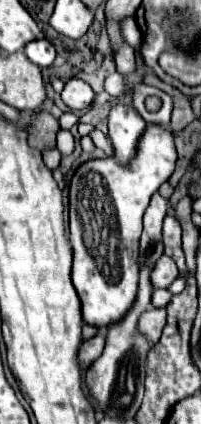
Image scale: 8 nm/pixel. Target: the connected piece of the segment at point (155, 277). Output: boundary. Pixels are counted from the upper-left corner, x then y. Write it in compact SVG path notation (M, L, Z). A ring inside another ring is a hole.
M161 256L159 262L155 262L151 272L151 282L155 288L167 288L177 278L177 266L169 256Z

